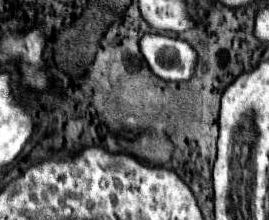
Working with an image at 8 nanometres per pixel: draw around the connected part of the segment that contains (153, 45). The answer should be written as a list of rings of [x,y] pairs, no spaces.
[[[146,33],[140,39],[140,51],[152,73],[164,81],[186,81],[196,65],[196,51],[186,41],[168,35]]]

